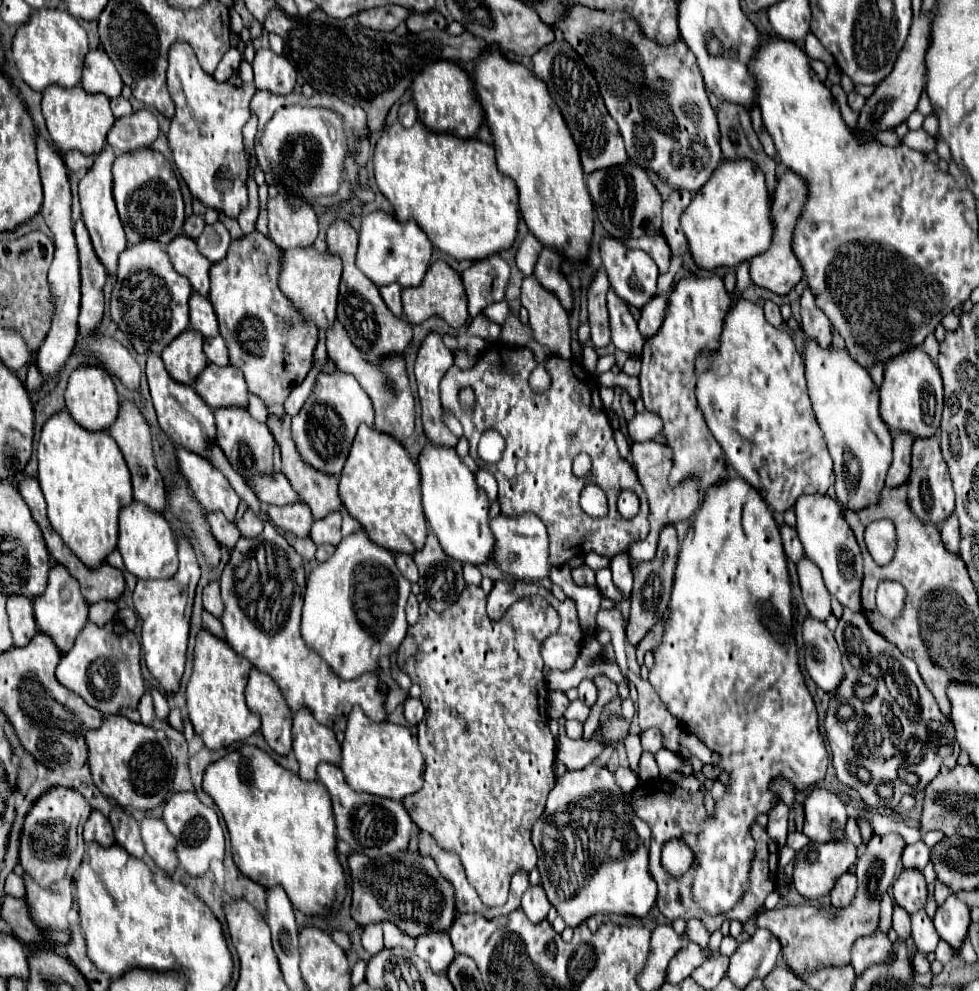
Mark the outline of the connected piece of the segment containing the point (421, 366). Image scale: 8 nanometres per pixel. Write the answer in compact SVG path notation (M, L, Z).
M429 332L425 336L425 340L421 342L421 348L419 348L419 354L417 354L415 378L417 378L417 394L419 394L419 400L421 400L421 418L423 418L425 434L429 436L429 440L433 444L441 444L441 446L457 446L457 442L459 442L441 418L443 416L443 406L441 406L441 400L439 400L439 382L447 374L447 370L453 366L453 362L455 362L455 356L443 344L443 338L437 332Z

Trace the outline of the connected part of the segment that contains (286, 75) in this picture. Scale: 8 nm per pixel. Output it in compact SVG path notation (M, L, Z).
M257 52L253 60L255 87L275 94L291 94L297 84L297 72L285 56L273 52Z

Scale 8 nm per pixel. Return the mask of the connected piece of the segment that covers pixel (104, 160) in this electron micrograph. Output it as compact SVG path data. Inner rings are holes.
M107 144L105 150L101 150L101 154L95 156L95 164L87 170L87 174L79 182L79 198L81 198L83 222L85 222L87 230L89 230L93 248L95 248L99 260L103 262L105 270L109 274L117 272L117 256L119 256L119 252L123 252L127 248L125 230L123 230L123 224L119 220L117 204L115 204L115 198L113 198L113 174L111 174L113 160L115 160L115 150Z

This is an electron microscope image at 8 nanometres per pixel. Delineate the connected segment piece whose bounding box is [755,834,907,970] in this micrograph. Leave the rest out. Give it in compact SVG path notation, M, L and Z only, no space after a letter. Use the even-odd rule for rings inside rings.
M887 834L887 836L873 836L869 840L867 850L859 856L855 876L859 880L857 900L849 908L831 908L823 912L813 906L787 906L765 910L755 918L757 928L771 930L783 944L783 956L789 968L799 968L799 958L819 958L823 966L845 966L849 964L849 952L857 938L869 936L875 932L879 922L879 900L881 894L889 890L895 880L895 868L901 862L901 854L905 850L905 840L901 834ZM821 930L821 932L819 932ZM807 932L817 934L807 934Z

